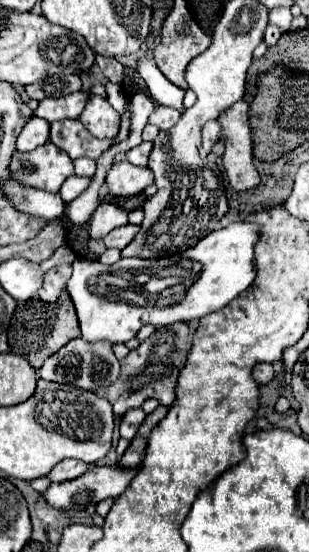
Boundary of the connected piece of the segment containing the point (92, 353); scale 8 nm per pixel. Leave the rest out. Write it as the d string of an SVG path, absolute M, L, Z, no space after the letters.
M72 339L44 361L44 365L38 369L38 375L48 381L68 383L80 389L94 391L98 387L108 387L110 383L114 383L114 379L118 379L120 363L112 353L112 343L106 343L106 341L86 343L84 339Z

